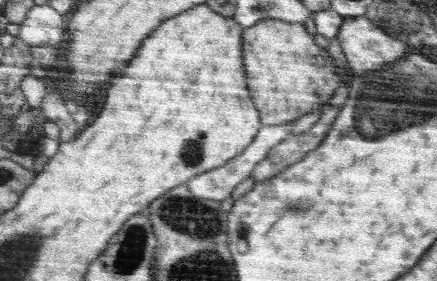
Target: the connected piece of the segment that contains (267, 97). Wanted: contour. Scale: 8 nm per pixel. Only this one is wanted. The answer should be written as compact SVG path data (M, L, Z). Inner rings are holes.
M263 19L255 26L247 27L247 80L251 80L251 96L255 96L255 104L259 104L259 112L263 112L265 126L279 126L295 121L313 110L329 106L329 98L335 94L339 86L344 86L343 80L349 76L344 68L329 64L329 54L315 44L315 40L305 32L301 23L286 20ZM313 56L321 56L327 64L313 66Z

